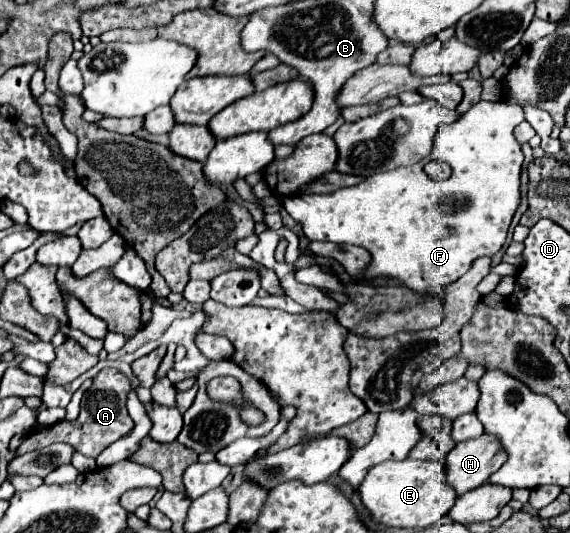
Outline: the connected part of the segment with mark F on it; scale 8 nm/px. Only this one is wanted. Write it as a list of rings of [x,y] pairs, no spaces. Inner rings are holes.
[[[480,101],[476,103],[470,111],[466,111],[458,121],[450,123],[450,125],[440,125],[438,127],[438,133],[434,137],[434,149],[432,153],[420,161],[420,163],[414,163],[410,167],[398,167],[394,171],[386,171],[386,173],[374,173],[374,175],[368,175],[364,181],[360,181],[358,185],[352,185],[352,187],[346,187],[346,189],[338,189],[334,193],[326,193],[326,195],[294,195],[294,197],[288,197],[284,201],[284,209],[304,227],[304,235],[310,239],[310,241],[332,241],[332,243],[348,243],[348,245],[360,245],[364,249],[370,251],[372,255],[372,263],[370,267],[366,269],[364,277],[372,279],[372,277],[396,277],[402,281],[402,285],[418,291],[418,293],[432,293],[436,299],[426,299],[426,303],[418,305],[416,309],[406,309],[402,313],[382,313],[382,315],[376,315],[374,319],[362,323],[356,333],[358,335],[366,335],[366,337],[386,337],[386,335],[392,335],[392,333],[398,333],[402,329],[430,329],[434,325],[438,325],[442,321],[442,303],[440,303],[440,297],[442,297],[442,289],[444,285],[456,281],[458,277],[462,277],[462,273],[466,273],[466,269],[470,269],[472,261],[476,257],[482,257],[482,255],[488,255],[492,257],[506,241],[506,233],[508,233],[508,227],[510,227],[510,221],[516,213],[516,207],[520,203],[520,169],[522,169],[522,161],[524,161],[524,155],[522,155],[522,149],[520,149],[520,143],[514,139],[512,135],[512,129],[524,121],[524,109],[520,105],[506,105],[504,101]],[[432,159],[438,159],[438,161],[446,161],[450,167],[452,167],[452,175],[446,179],[446,181],[432,181],[426,173],[424,173],[424,165]],[[448,227],[454,227],[456,231],[454,233],[448,233]]]

